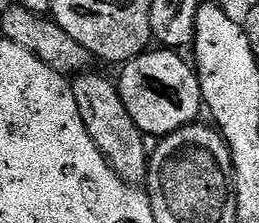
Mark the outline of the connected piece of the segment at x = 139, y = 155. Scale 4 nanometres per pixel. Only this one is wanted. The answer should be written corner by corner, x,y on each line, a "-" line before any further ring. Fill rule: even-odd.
89,70
71,81
74,90
74,102
78,102
78,114
82,114
82,122
94,138
94,146
106,158
106,162
123,180
137,186
143,185
148,178
148,157
150,150
142,146
143,132
138,130
134,118
130,118
126,106
122,106
119,87
112,84
104,76
95,76

